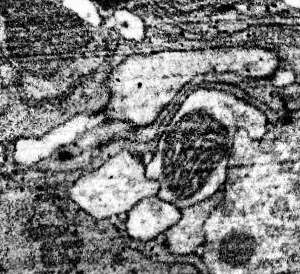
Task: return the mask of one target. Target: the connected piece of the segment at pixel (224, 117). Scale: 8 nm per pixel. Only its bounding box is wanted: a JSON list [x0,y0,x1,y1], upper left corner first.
[147,88,267,208]

